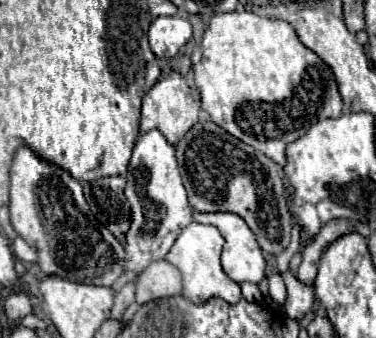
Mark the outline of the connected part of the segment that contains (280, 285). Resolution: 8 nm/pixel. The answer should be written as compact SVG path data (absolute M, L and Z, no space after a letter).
M272 273L266 277L268 279L268 293L270 297L276 301L276 303L284 303L286 301L286 287L284 287L284 281L280 277L280 273Z

